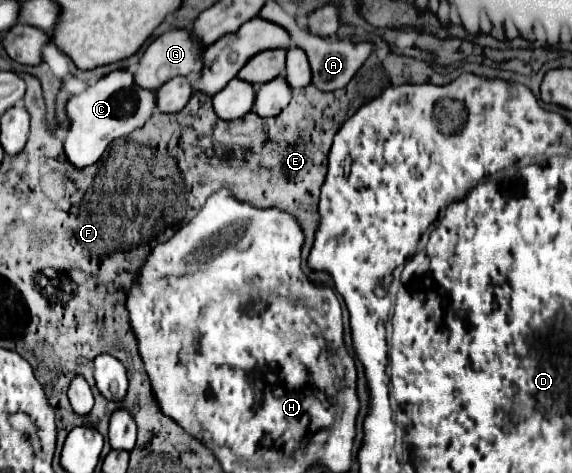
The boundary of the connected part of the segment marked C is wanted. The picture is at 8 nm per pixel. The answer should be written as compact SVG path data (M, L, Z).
M115 70L93 86L87 86L81 94L71 96L65 104L65 112L69 118L69 132L65 136L63 150L67 160L81 170L95 164L115 138L127 136L145 124L145 120L155 112L155 94L133 86L129 72Z

